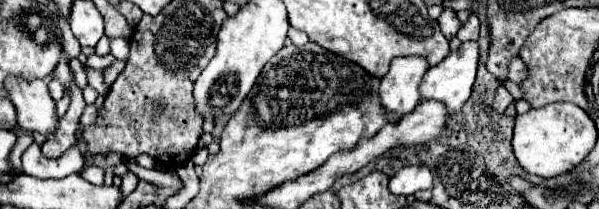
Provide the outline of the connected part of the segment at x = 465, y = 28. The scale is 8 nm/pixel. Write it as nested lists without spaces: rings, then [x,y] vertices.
[[[470,17],[468,23],[460,27],[460,31],[458,31],[458,39],[460,39],[460,41],[478,39],[478,33],[480,33],[480,21],[478,21],[478,17]]]

